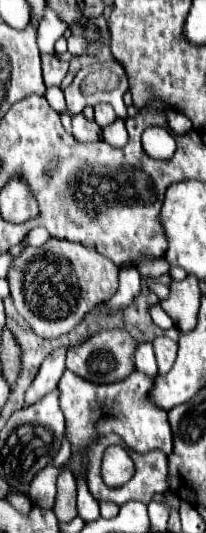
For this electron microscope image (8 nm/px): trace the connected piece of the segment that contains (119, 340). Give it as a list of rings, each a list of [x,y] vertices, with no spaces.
[[[122,329],[100,331],[80,345],[74,345],[66,353],[66,367],[78,377],[92,383],[116,383],[134,371],[134,349],[136,341]]]

